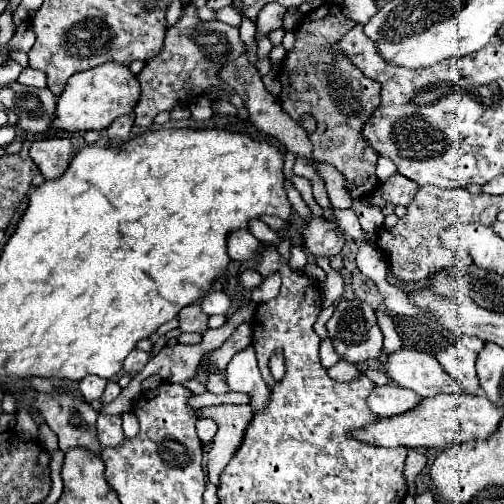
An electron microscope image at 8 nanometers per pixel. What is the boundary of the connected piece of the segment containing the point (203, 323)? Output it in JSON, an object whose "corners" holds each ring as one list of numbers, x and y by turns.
{"corners":[[193,303,179,311,179,327,187,333,205,333,207,329,207,315,201,311,199,303]]}

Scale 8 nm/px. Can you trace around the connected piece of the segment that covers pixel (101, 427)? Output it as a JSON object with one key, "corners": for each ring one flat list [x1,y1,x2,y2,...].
{"corners":[[99,413,97,419,97,435,103,447,117,447,125,441,125,433,121,427,121,415,105,415]]}

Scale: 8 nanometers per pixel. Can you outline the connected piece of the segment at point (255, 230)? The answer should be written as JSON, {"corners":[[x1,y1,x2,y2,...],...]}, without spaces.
{"corners":[[253,219,253,223,249,223,249,227,247,227,251,233,253,233,253,237,257,237,261,243,275,243,277,239,279,239,279,235,275,233,275,231,271,231,261,219]]}

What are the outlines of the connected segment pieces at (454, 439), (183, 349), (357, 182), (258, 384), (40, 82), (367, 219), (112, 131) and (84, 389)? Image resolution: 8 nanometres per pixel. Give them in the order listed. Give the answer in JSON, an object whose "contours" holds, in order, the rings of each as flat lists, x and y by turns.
{"contours":[[[437,395,437,397,429,397,429,399,421,399,421,403,413,409,407,411,405,415,395,415,389,419,379,419,369,425,369,427,361,427,353,431,353,437,361,439,363,443,369,445,381,445,381,447,407,447,407,449,419,449,419,447,433,447,433,449,445,449,445,447,453,447,471,439,487,439,489,435,495,433,495,429,499,427,503,413,499,411,497,405,493,405,485,395]],[[203,341,199,345,165,345,155,357,149,359,137,379,143,381,155,373,159,373,161,379,167,383,183,383,187,379,193,379,205,351,207,347]],[[325,3,305,15,301,25,295,29,295,49,287,53,279,81,281,81,281,109,299,123,309,113,317,121,317,129,309,133,313,143,313,161,329,163,345,177,345,189,351,197,367,197,379,187,375,165,379,155,363,141,361,129,379,107,381,83,365,77,347,57,333,55,331,47,337,43,355,23,341,13,335,3]],[[247,347,235,353,225,369,225,375,227,375,227,385,231,387,231,391,247,393,251,397,249,405,253,409,253,415,261,413,267,407,269,397,271,397,271,387,263,381,259,373,253,347]],[[23,69,23,73,19,75,19,83,21,85,29,85,29,87,47,87,47,75,37,71,37,69]],[[355,199,351,209,353,209,355,215,359,217,361,227,363,227,365,231,369,231,369,233,377,233,377,231,383,227,383,219,385,219,385,215,381,213,379,207,365,207,365,205,361,205,359,199]],[[121,115,121,117,117,117,117,119,109,125,109,129,107,129,111,147,119,147,121,143,129,141,129,137,131,137,131,127,133,127,133,115]],[[87,375,83,381,79,381,79,391,81,391,81,397,89,403,89,401,95,401,103,395,103,389,105,389,107,381,97,377,97,375]]]}

